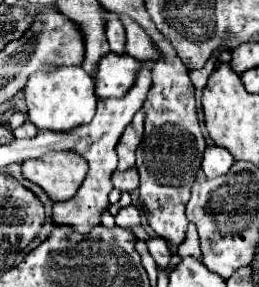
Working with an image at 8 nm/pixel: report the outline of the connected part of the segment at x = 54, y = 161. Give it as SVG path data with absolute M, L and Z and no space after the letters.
M51 151L45 157L27 159L27 163L23 163L23 177L43 187L53 201L71 199L81 187L85 175L87 175L87 161L81 155L75 155L73 151Z

